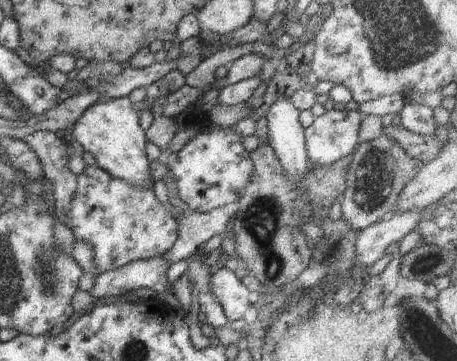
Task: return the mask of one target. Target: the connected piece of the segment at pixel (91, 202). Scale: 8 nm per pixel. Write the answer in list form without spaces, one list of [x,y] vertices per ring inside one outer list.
[[[96,164],[84,166],[83,172],[78,174],[78,189],[66,215],[70,220],[67,227],[72,230],[74,237],[88,242],[93,247],[98,274],[118,269],[134,260],[157,256],[159,253],[167,254],[177,240],[177,221],[168,211],[167,205],[165,206],[157,200],[153,190],[133,187],[124,183]]]

